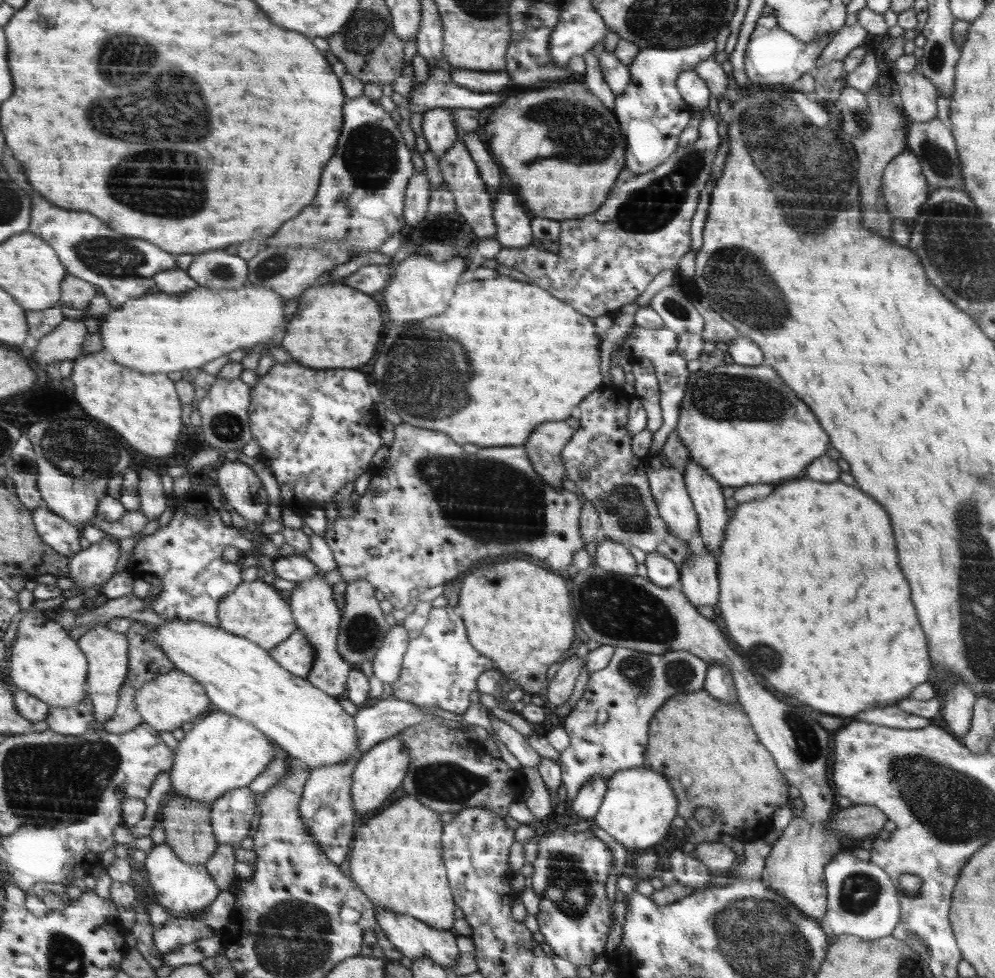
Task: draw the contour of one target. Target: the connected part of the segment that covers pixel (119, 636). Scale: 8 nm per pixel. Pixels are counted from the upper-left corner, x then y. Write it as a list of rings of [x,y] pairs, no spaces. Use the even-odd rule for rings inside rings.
[[[107,626],[92,628],[79,639],[82,650],[89,658],[89,694],[95,703],[97,719],[102,722],[110,721],[121,706],[121,693],[130,677],[130,648],[131,642],[127,633],[111,630]]]

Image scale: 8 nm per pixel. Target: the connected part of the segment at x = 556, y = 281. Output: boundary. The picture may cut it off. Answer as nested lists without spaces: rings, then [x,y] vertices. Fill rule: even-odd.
[[[708,107],[700,109],[702,121],[698,125],[699,137],[696,142],[678,148],[676,152],[658,165],[656,169],[644,174],[629,171],[627,167],[620,172],[614,188],[610,190],[606,202],[598,208],[598,214],[588,214],[576,219],[559,221],[561,232],[558,236],[560,249],[551,253],[543,246],[502,247],[495,260],[512,270],[526,274],[532,283],[544,287],[550,294],[562,298],[574,310],[595,319],[617,313],[622,306],[636,302],[638,296],[646,290],[656,274],[669,269],[674,270],[680,257],[690,250],[690,220],[696,212],[696,202],[700,190],[708,181],[714,156],[720,146],[720,136],[716,130],[716,118]]]

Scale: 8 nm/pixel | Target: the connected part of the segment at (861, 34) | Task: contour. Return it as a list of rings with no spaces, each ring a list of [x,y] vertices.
[[[858,22],[852,25],[845,23],[836,31],[834,40],[831,40],[826,49],[822,50],[822,55],[814,68],[818,69],[820,65],[826,65],[832,61],[842,61],[850,51],[865,46],[868,34],[866,28]]]

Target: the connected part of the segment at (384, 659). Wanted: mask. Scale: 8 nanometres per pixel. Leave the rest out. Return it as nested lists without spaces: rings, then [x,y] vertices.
[[[395,623],[386,631],[384,642],[378,648],[372,662],[374,676],[382,683],[392,684],[398,679],[402,659],[409,640],[408,630],[402,623]]]

